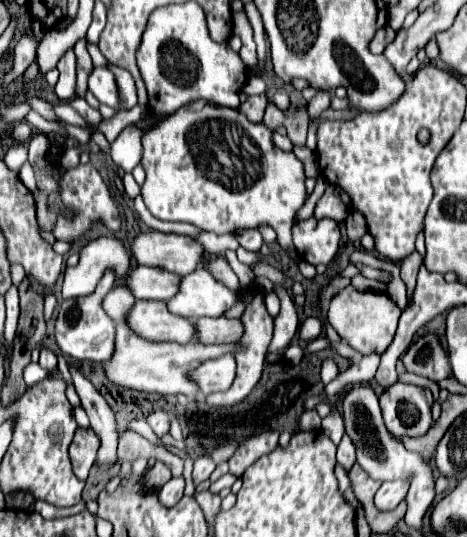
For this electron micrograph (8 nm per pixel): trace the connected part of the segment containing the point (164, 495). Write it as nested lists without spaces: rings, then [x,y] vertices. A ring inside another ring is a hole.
[[[172,478],[158,490],[158,500],[164,506],[174,506],[184,496],[184,478]]]

